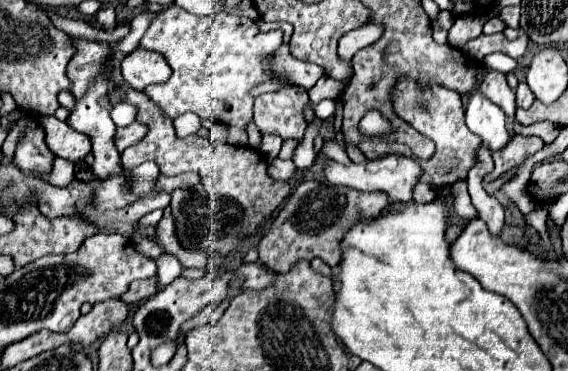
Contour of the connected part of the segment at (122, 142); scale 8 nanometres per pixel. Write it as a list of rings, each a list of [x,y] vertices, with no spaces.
[[[131,123],[129,127],[123,127],[123,129],[117,129],[117,135],[115,135],[115,145],[119,151],[125,151],[129,145],[141,141],[145,135],[147,135],[147,127],[143,123]]]

